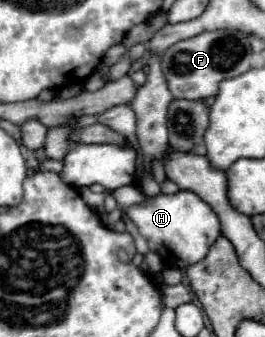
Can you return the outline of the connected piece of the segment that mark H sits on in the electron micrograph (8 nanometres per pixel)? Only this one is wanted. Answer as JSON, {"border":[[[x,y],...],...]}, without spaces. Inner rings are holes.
{"border":[[[177,191],[175,195],[159,193],[155,197],[145,197],[143,203],[125,209],[125,215],[137,225],[139,233],[147,239],[149,249],[157,251],[165,267],[185,269],[205,257],[205,251],[221,235],[219,219],[215,211],[205,205],[205,201],[191,191]]]}

